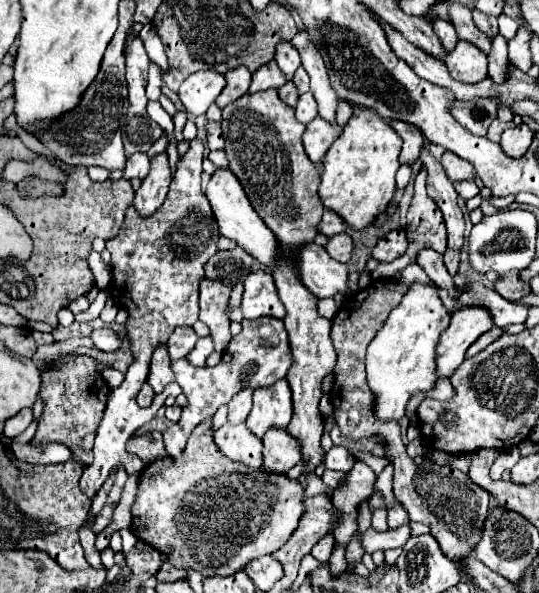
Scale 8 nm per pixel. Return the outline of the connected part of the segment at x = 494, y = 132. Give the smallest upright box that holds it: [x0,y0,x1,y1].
[488,118,514,142]

